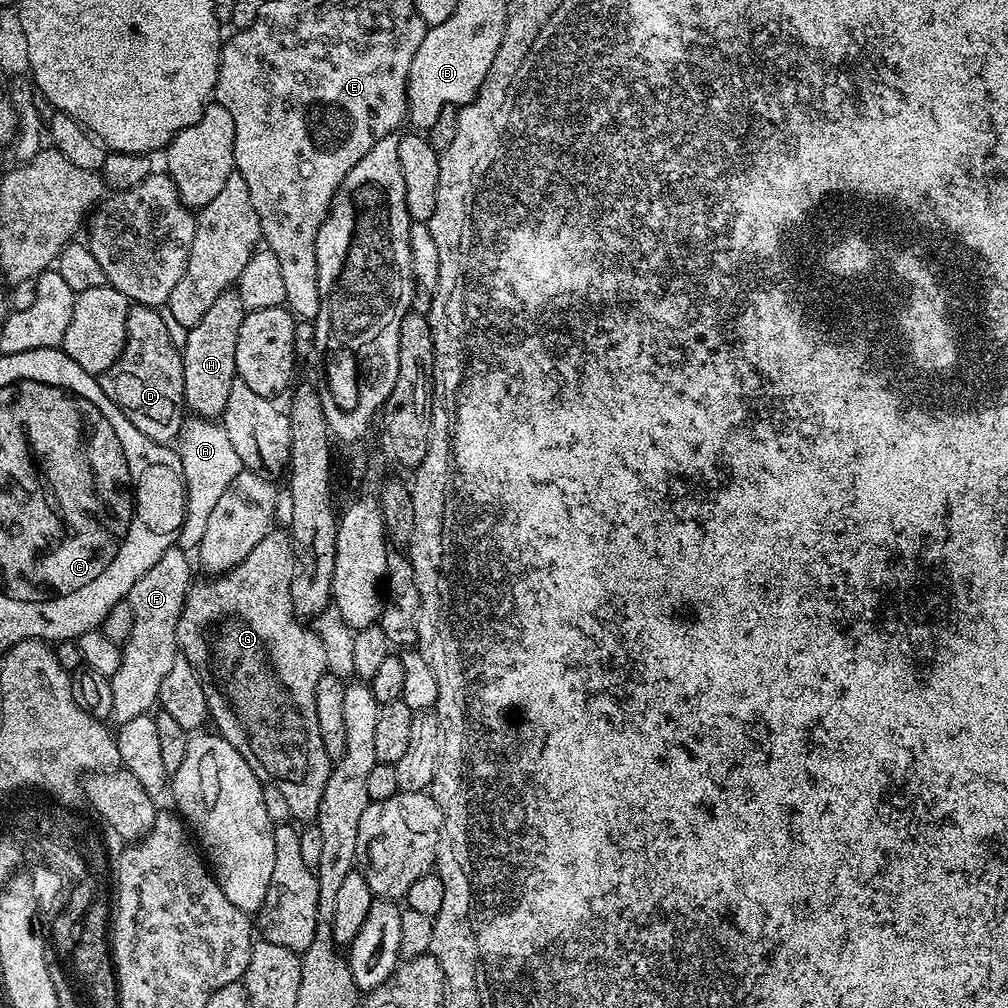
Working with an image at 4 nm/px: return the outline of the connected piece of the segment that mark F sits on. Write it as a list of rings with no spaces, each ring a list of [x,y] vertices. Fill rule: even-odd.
[[[174,546],[128,591],[126,599],[134,610],[134,630],[130,630],[130,638],[122,645],[122,666],[118,666],[118,674],[110,677],[114,694],[111,719],[116,720],[117,725],[151,713],[159,701],[162,678],[166,678],[178,655],[178,618],[193,583],[192,564],[187,554],[180,546]]]

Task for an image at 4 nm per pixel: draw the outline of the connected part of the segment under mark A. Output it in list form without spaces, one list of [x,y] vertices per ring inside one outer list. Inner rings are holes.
[[[188,418],[180,425],[178,455],[184,467],[184,482],[188,490],[188,511],[184,518],[183,531],[198,534],[204,528],[214,502],[222,494],[225,484],[230,483],[242,471],[238,454],[226,438],[223,423],[212,418]]]

